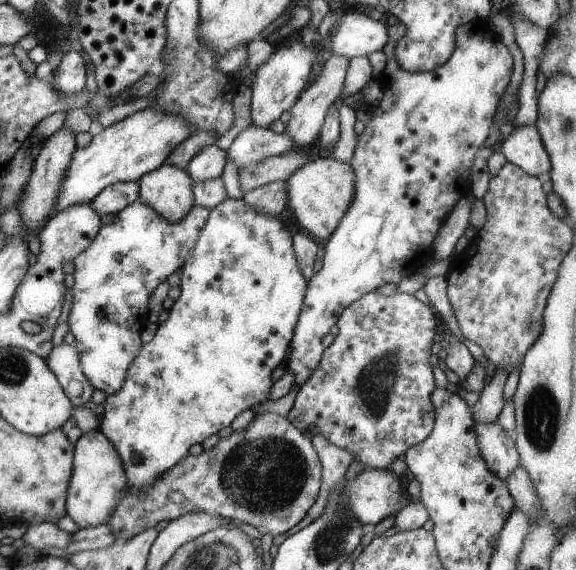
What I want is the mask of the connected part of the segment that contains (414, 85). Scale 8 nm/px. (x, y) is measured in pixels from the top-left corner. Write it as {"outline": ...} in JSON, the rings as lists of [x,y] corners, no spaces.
{"outline":[[[479,19],[464,25],[459,25],[454,32],[454,48],[449,58],[438,67],[433,70],[424,73],[410,73],[399,68],[398,62],[394,58],[394,49],[397,46],[398,41],[404,36],[406,27],[402,22],[397,21],[393,26],[387,25],[388,41],[382,48],[386,56],[385,67],[377,77],[382,97],[380,98],[379,104],[373,109],[373,117],[369,122],[364,125],[364,130],[359,134],[356,139],[356,145],[352,157],[349,160],[349,164],[354,172],[354,197],[349,205],[348,211],[343,215],[343,218],[339,221],[339,224],[335,227],[335,230],[331,233],[331,236],[326,239],[325,253],[323,260],[318,266],[318,269],[308,278],[306,282],[306,289],[302,300],[302,307],[291,337],[288,342],[288,355],[285,360],[285,368],[287,372],[292,372],[294,378],[294,385],[301,386],[311,371],[317,366],[321,353],[323,352],[323,346],[321,345],[321,338],[329,332],[329,328],[336,324],[339,315],[360,296],[363,296],[366,292],[375,291],[377,287],[384,284],[385,281],[398,283],[407,272],[414,272],[419,266],[423,266],[429,258],[431,258],[431,244],[435,238],[439,227],[442,222],[447,218],[447,215],[451,212],[454,204],[461,198],[471,194],[470,181],[470,168],[474,159],[474,156],[486,147],[488,143],[489,126],[491,119],[496,112],[499,99],[501,94],[504,92],[505,87],[509,82],[509,76],[513,68],[513,61],[511,60],[511,54],[505,45],[501,43],[498,35],[494,32],[494,28],[490,22],[486,19]]]}

